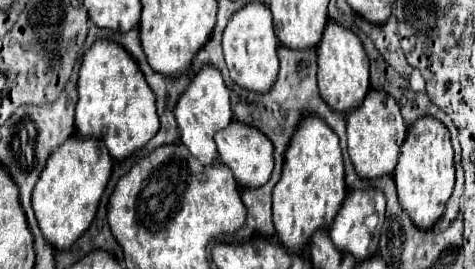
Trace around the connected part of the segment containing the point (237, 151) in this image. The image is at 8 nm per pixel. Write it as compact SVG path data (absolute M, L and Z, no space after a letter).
M232 120L228 124L228 128L216 132L214 142L218 146L220 162L224 162L232 170L234 178L238 180L238 184L242 188L260 188L260 186L264 186L264 182L268 182L272 168L274 168L272 142L268 138L264 138L264 134L260 134L260 130L256 130L254 126Z

